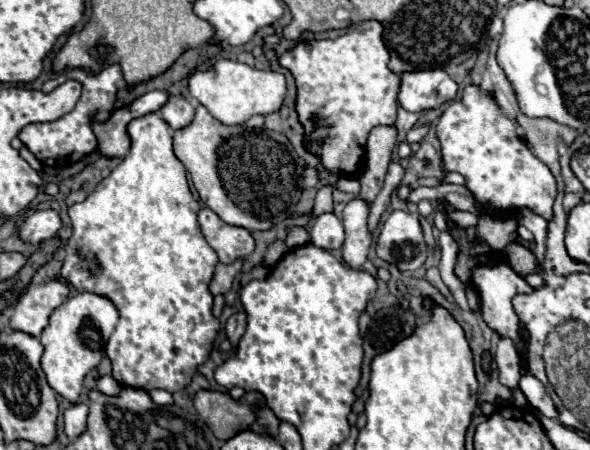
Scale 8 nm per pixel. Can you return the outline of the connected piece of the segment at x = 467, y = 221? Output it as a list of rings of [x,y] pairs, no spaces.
[[[454,210],[454,212],[452,212],[452,218],[454,218],[454,222],[460,224],[462,228],[476,226],[476,222],[478,222],[478,218],[476,218],[474,214],[470,214],[470,212],[460,212],[460,210]]]

